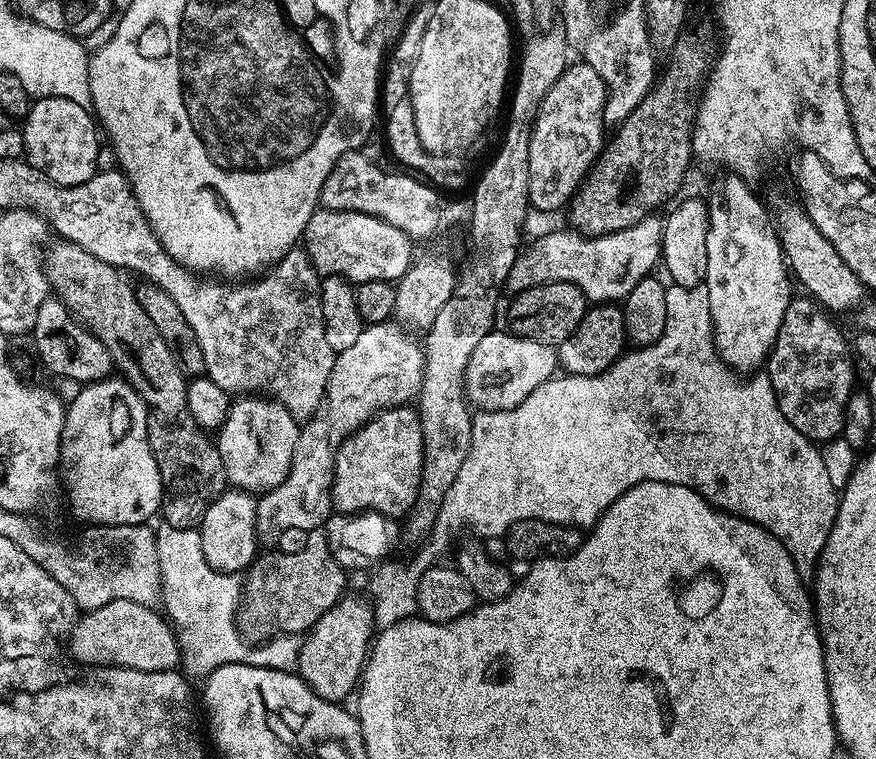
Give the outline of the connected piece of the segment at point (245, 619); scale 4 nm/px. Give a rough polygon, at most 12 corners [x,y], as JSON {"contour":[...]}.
{"contour":[[312,529],[261,553],[237,624],[251,643],[307,633],[343,599],[346,570]]}

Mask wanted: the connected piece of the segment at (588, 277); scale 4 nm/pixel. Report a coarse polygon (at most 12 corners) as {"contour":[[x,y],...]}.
{"contour":[[664,220],[582,236],[548,232],[521,251],[513,293],[573,284],[620,302],[661,263]]}

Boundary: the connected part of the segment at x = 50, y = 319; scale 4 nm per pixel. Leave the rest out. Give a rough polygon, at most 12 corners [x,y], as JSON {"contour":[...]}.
{"contour":[[55,295],[30,339],[56,378],[109,379],[110,350]]}

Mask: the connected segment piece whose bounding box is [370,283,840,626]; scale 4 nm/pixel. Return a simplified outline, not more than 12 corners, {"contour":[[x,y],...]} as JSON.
{"contour":[[708,289],[602,374],[473,415],[421,552],[372,580],[417,615],[456,532],[588,530],[647,480],[819,558],[840,509]]}

